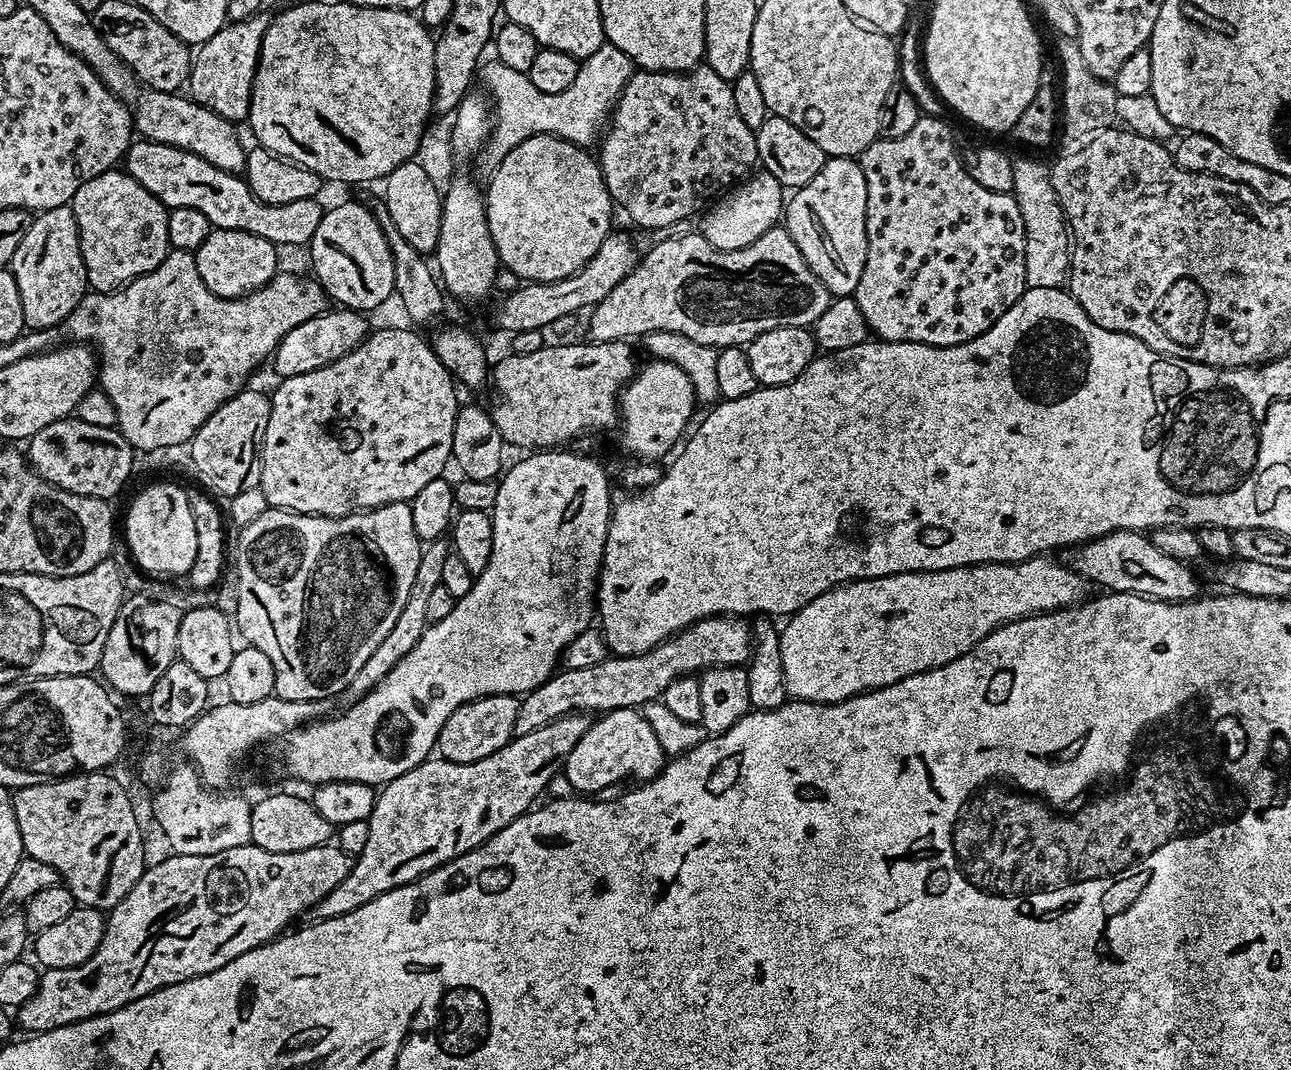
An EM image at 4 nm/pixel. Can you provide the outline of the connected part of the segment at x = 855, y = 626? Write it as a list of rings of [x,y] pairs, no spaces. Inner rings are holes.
[[[1043,555],[1034,556],[1030,560],[1022,560],[1019,564],[971,564],[965,568],[951,568],[950,570],[938,570],[937,572],[903,572],[893,576],[879,576],[873,580],[851,580],[839,588],[832,588],[828,592],[818,594],[814,602],[802,606],[780,628],[780,649],[782,650],[782,670],[789,697],[814,702],[815,704],[833,704],[842,702],[846,698],[856,696],[859,692],[873,692],[876,688],[885,688],[910,674],[925,672],[931,668],[940,668],[946,662],[954,662],[962,654],[966,654],[986,634],[990,634],[996,628],[1009,624],[1012,620],[1021,620],[1027,616],[1037,616],[1039,612],[1053,612],[1059,608],[1070,608],[1073,604],[1079,604],[1089,595],[1089,581],[1073,571],[1065,563],[1054,564],[1050,558]]]

